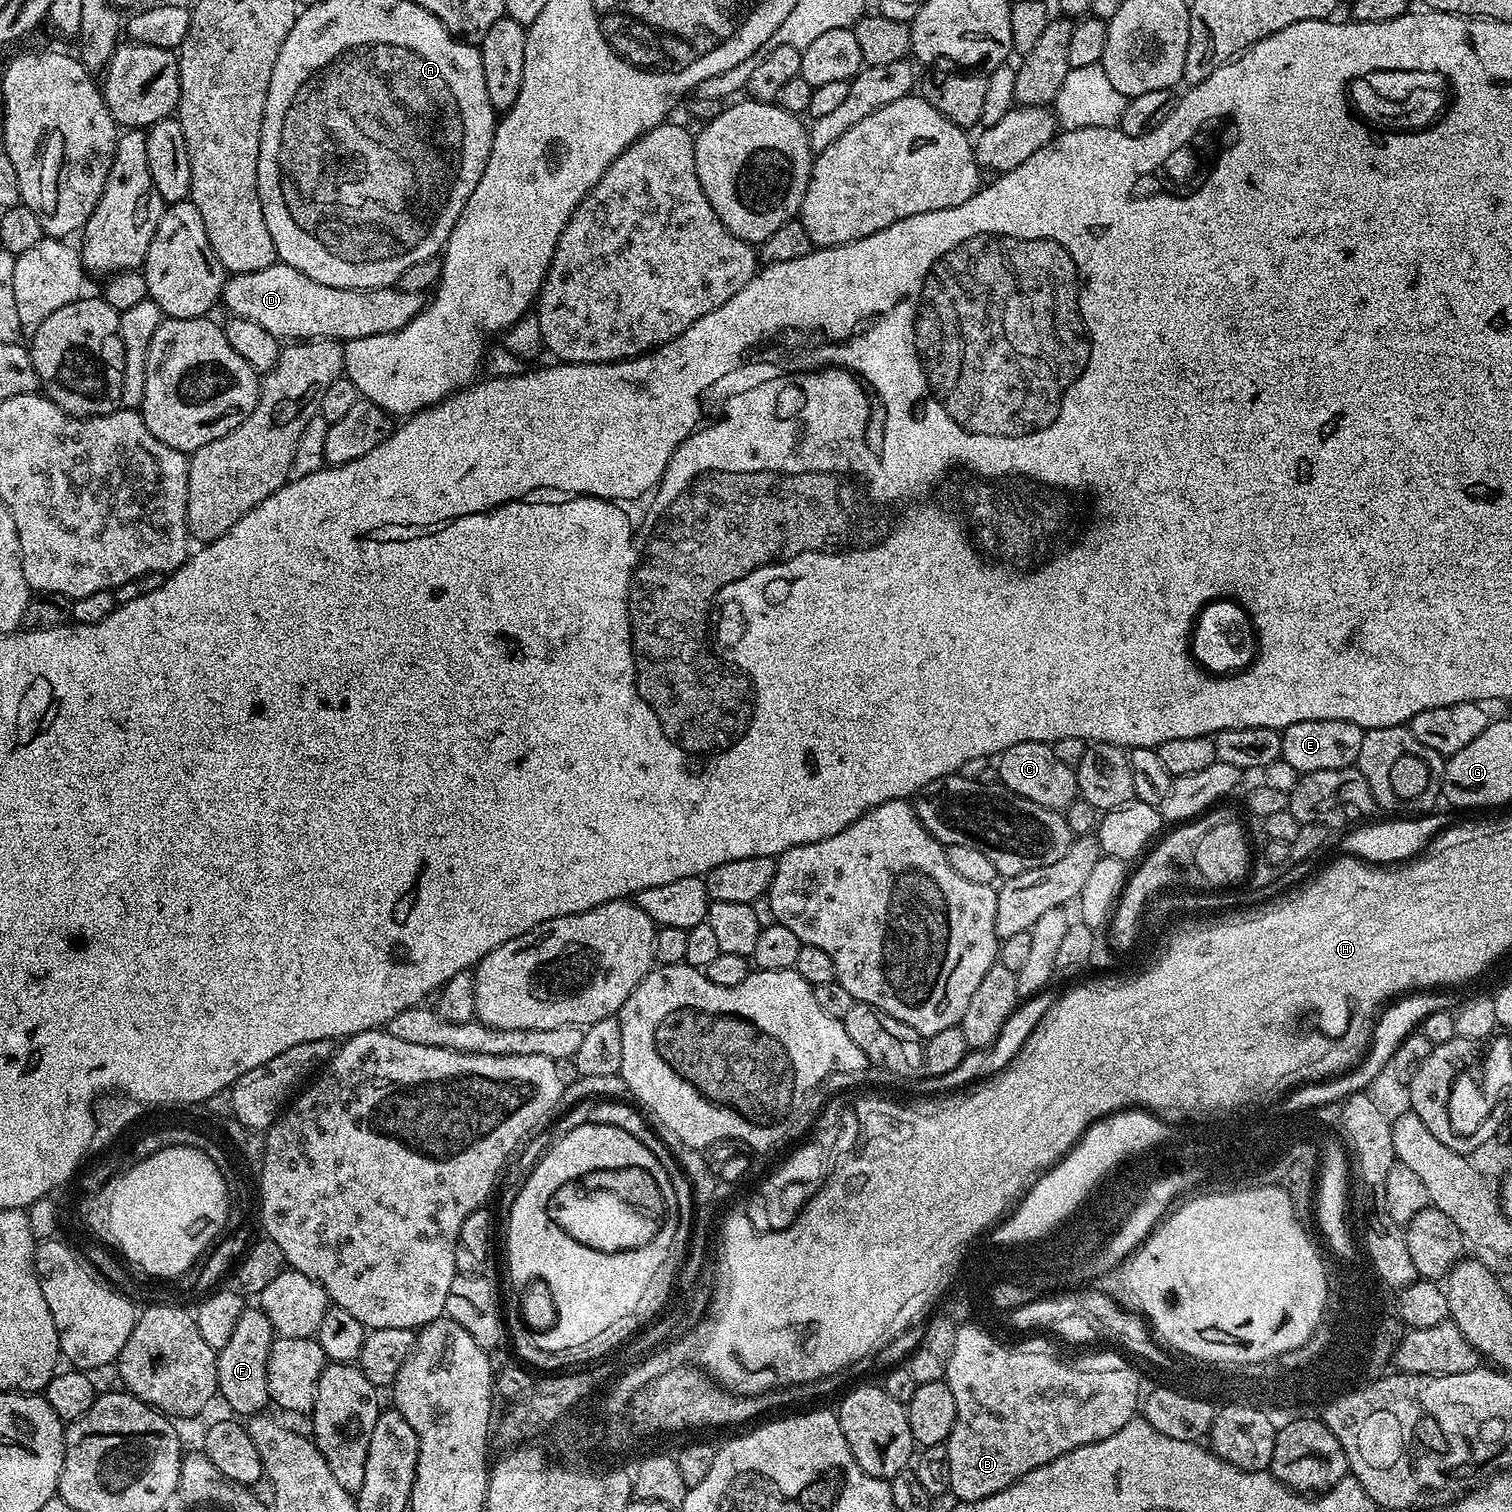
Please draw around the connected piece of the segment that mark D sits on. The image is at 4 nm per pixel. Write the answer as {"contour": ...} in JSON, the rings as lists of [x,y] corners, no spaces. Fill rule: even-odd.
{"contour":[[[279,262],[266,266],[257,272],[237,272],[227,277],[223,307],[229,308],[232,316],[250,318],[260,326],[266,326],[270,334],[277,338],[285,338],[292,342],[307,342],[313,338],[327,338],[347,342],[358,338],[370,338],[374,334],[390,334],[402,330],[419,314],[426,303],[425,297],[418,292],[407,292],[399,286],[387,288],[335,288],[322,286],[322,282],[314,282],[302,270],[294,270],[294,266]]]}

